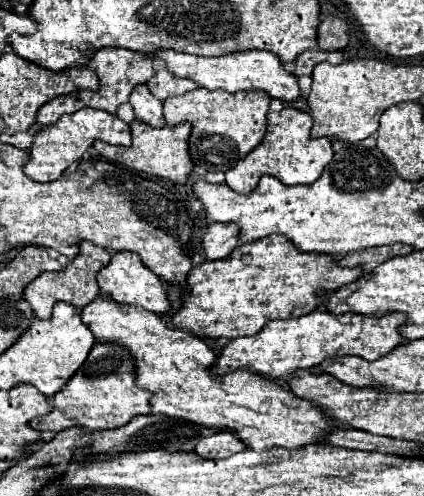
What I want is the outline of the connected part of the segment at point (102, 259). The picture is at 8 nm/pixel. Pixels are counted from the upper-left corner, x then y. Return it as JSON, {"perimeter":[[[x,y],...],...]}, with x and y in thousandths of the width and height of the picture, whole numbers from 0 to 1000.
{"perimeter":[[[205,484],[186,488],[186,512],[177,516],[177,524],[163,528],[163,536],[153,536],[144,548],[111,548],[111,552],[92,552],[92,560],[73,565],[59,585],[54,585],[54,605],[68,609],[68,617],[83,625],[83,637],[106,645],[120,641],[120,621],[130,609],[163,609],[182,621],[196,621],[200,613],[219,609],[224,597],[233,593],[233,577],[229,577],[229,548],[252,536],[262,524],[262,512],[248,500],[233,500]]]}

